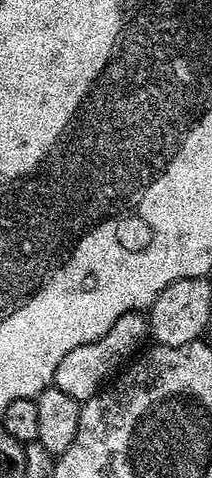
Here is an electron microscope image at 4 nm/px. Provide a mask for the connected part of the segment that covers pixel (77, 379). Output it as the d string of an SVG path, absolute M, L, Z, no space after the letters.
M138 311L126 312L100 340L74 347L57 364L53 386L80 403L94 396L100 388L144 346L149 338L149 320Z

